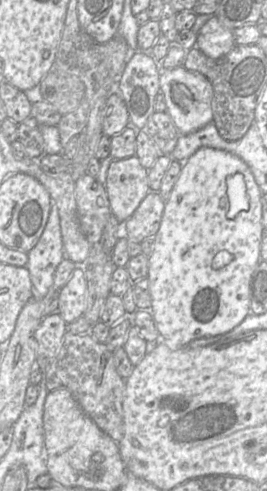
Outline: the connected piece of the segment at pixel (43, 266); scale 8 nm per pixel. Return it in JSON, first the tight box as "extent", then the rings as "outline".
{"extent":[26,203,64,298],"outline":[[[53,203],[42,235],[28,252],[26,268],[30,273],[33,298],[43,298],[53,287],[55,271],[64,258],[59,213]]]}

